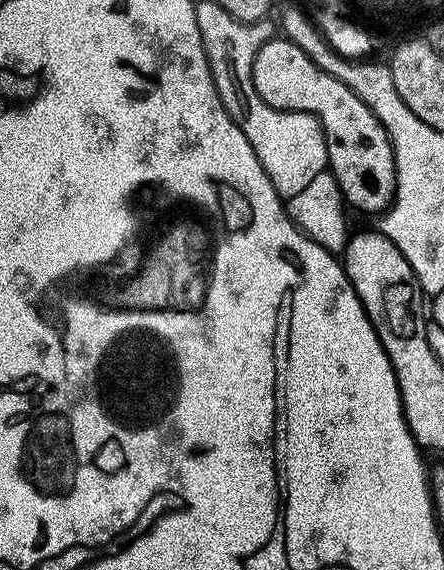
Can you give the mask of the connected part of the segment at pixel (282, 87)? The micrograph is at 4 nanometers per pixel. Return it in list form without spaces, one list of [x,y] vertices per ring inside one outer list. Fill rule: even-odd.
[[[272,38],[261,45],[253,58],[251,81],[259,97],[271,108],[308,112],[317,117],[327,143],[329,171],[348,205],[374,214],[391,207],[395,199],[395,150],[373,110],[349,86],[315,67],[305,50],[286,38]]]

